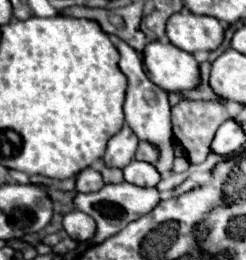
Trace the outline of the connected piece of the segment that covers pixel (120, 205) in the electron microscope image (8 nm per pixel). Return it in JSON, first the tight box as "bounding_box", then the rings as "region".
{"bounding_box":[74,182,160,242],"region":[[[128,182],[122,184],[108,184],[104,186],[100,192],[92,192],[92,194],[78,194],[74,198],[74,204],[78,210],[86,212],[88,216],[92,216],[96,220],[96,236],[92,238],[92,242],[104,242],[106,238],[114,236],[116,232],[120,232],[126,224],[138,220],[140,216],[146,216],[148,212],[152,212],[156,208],[156,204],[160,202],[160,192],[156,188],[140,188]]]}

